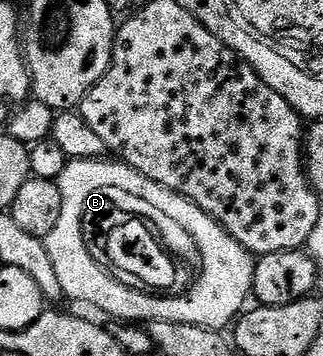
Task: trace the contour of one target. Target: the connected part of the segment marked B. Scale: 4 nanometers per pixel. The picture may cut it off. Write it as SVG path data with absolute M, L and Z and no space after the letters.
M120 161L66 162L59 186L64 203L59 225L51 229L43 242L66 300L86 303L105 315L121 319L117 321L136 321L141 325L175 321L215 332L225 329L221 327L228 328L246 310L245 302L250 302L253 294L255 256L203 209Z

